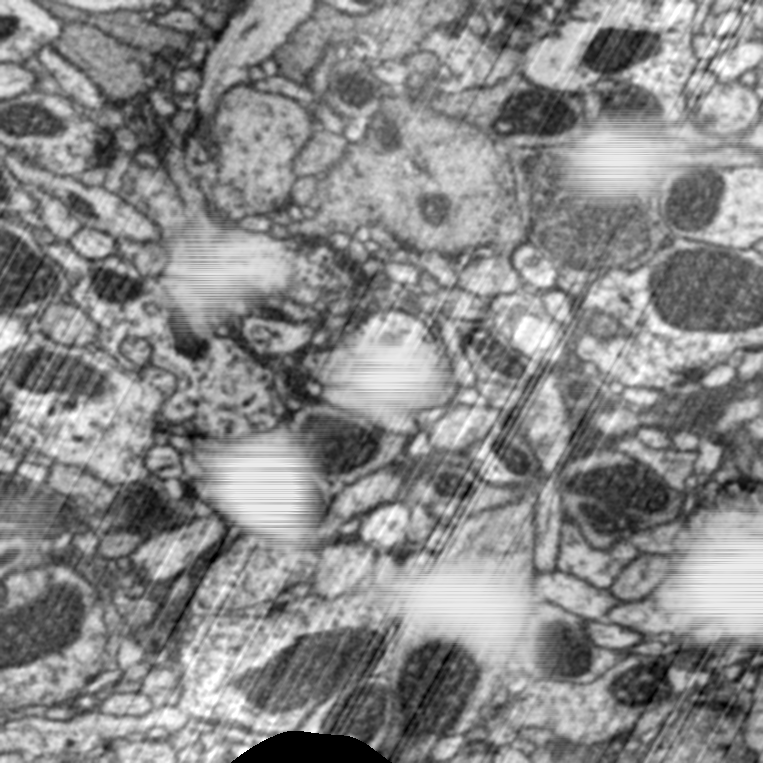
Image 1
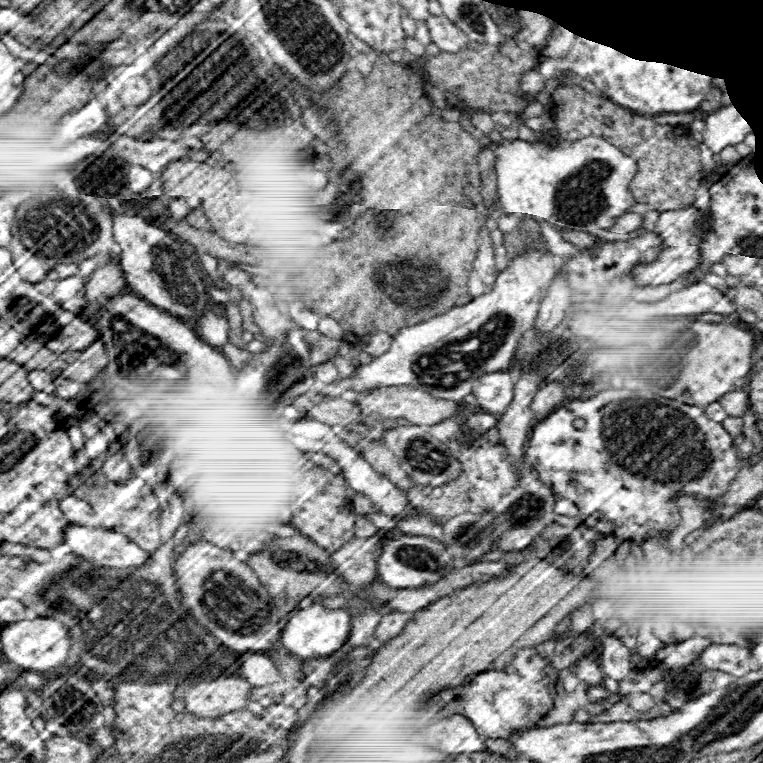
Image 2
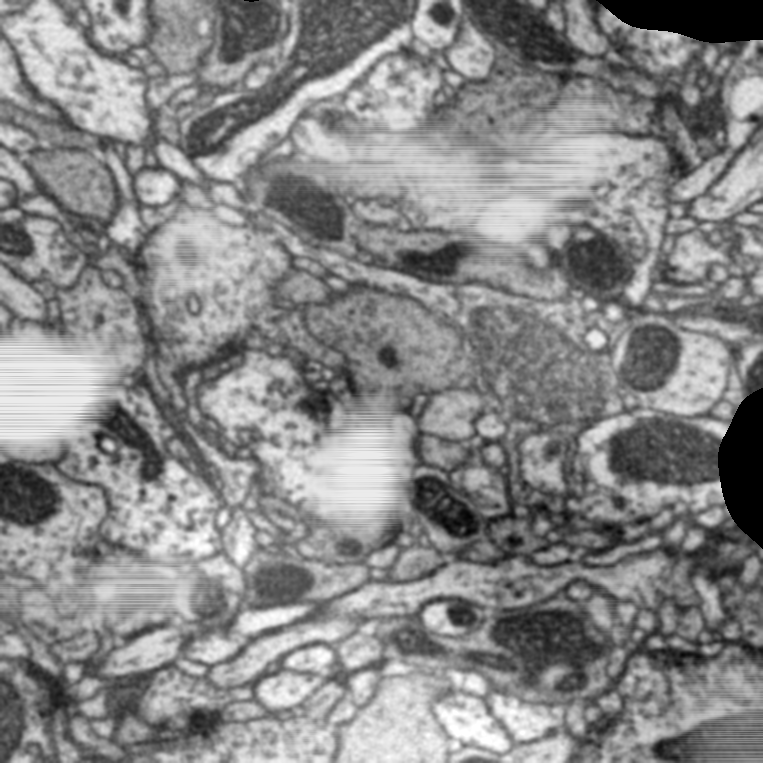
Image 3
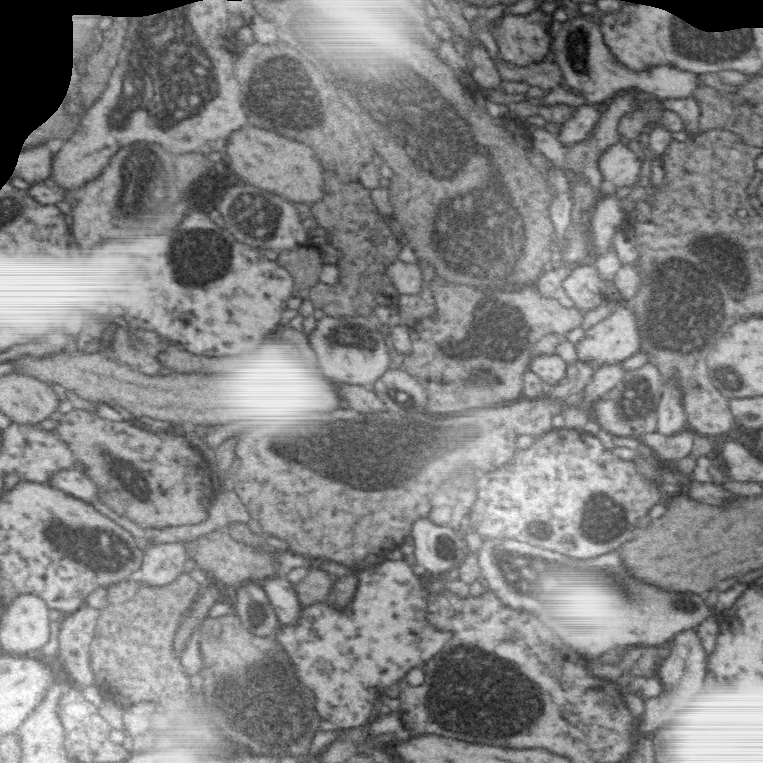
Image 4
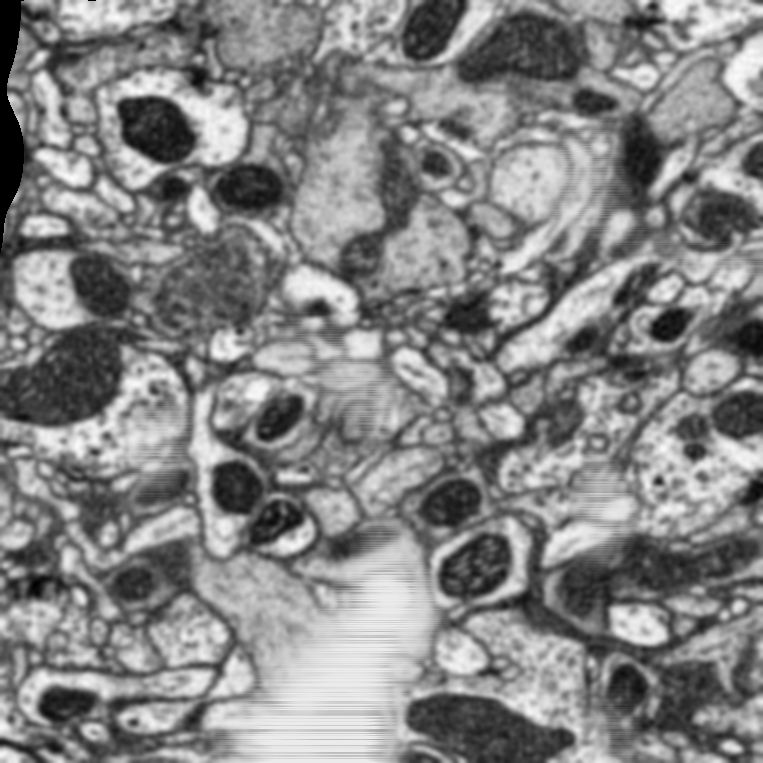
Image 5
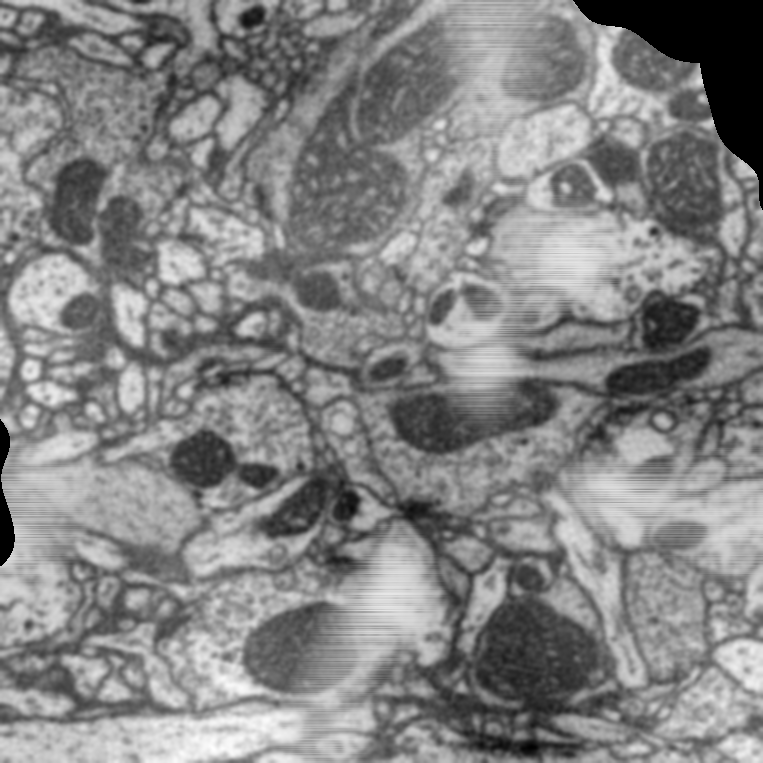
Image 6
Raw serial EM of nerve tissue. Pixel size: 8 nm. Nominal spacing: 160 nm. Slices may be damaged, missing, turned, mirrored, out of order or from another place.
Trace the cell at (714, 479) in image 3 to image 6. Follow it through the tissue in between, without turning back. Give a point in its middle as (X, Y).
(79, 374)

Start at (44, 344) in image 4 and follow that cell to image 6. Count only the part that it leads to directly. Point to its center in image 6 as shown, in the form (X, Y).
(723, 305)

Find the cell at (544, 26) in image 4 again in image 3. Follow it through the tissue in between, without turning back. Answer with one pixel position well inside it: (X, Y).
(473, 56)

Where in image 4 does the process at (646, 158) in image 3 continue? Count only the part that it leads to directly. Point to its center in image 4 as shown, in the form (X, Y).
(620, 165)

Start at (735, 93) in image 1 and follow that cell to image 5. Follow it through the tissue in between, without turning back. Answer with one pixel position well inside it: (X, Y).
(92, 219)

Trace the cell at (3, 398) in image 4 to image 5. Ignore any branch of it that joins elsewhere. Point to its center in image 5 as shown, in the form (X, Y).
(709, 371)

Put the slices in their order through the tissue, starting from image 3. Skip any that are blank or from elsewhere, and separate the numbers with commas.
3, 1, 5, 2, 6, 4

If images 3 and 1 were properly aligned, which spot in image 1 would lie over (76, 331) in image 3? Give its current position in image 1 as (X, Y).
(124, 211)

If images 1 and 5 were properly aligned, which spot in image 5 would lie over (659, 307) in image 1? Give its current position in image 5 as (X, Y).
(104, 393)

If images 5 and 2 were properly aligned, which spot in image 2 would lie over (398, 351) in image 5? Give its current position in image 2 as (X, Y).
(325, 385)

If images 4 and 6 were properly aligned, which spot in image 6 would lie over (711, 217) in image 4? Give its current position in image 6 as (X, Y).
(111, 156)

